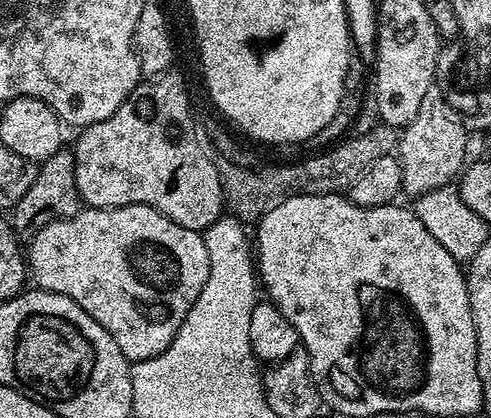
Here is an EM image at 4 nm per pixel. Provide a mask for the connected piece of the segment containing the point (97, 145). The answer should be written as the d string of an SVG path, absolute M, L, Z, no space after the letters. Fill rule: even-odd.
M161 74L154 78L144 79L128 94L125 98L125 102L121 102L121 106L117 106L117 110L113 114L109 114L109 118L105 118L101 122L93 122L78 133L79 141L73 145L73 151L75 153L75 181L77 182L80 201L82 201L86 207L120 208L121 206L129 206L130 204L144 204L153 210L157 210L161 214L165 214L170 220L177 222L177 226L185 226L189 230L200 234L209 226L213 226L213 222L217 222L219 217L224 215L225 197L223 194L223 183L219 177L218 163L216 163L212 153L208 151L204 145L198 145L194 141L197 125L191 121L191 96L187 93L188 88L189 84L186 79L182 80L182 82L175 80L173 86L169 84L169 88L167 88L167 86L161 88Z

